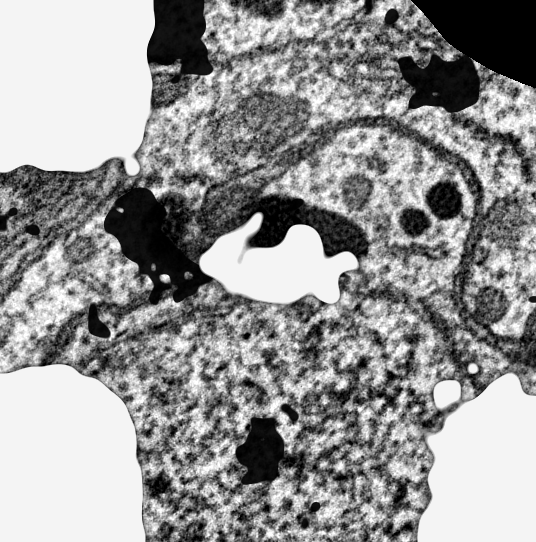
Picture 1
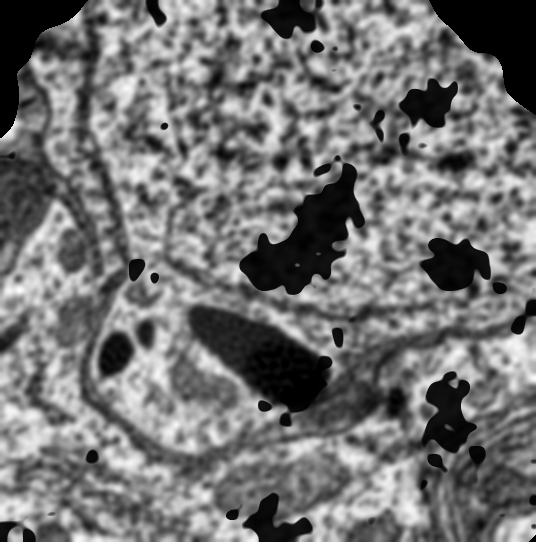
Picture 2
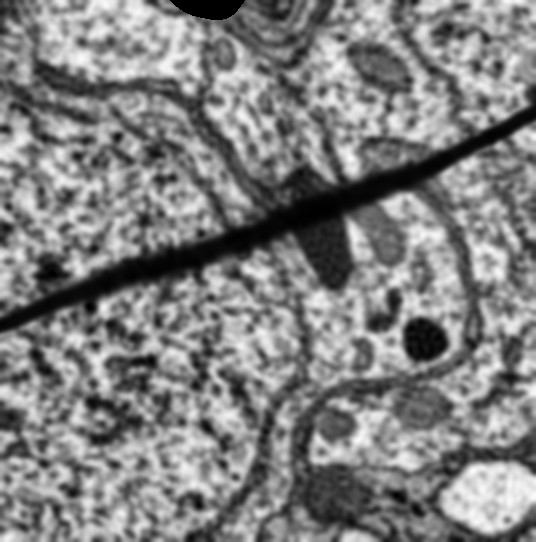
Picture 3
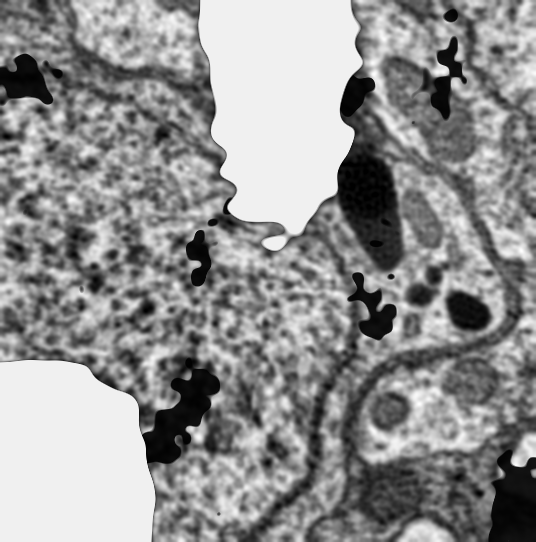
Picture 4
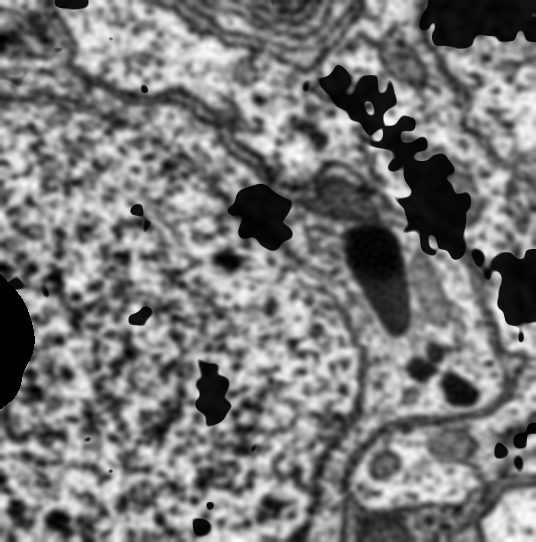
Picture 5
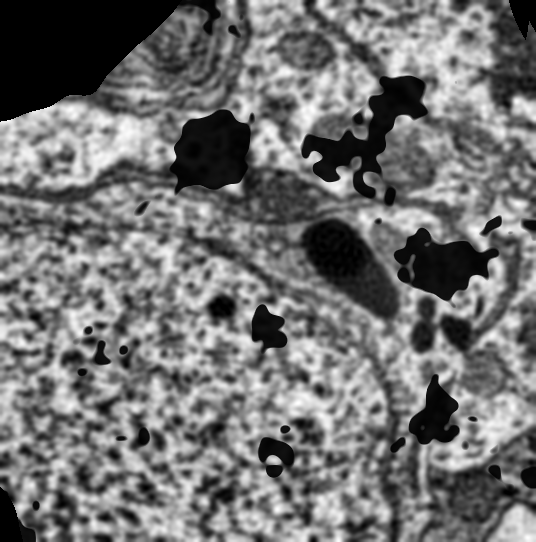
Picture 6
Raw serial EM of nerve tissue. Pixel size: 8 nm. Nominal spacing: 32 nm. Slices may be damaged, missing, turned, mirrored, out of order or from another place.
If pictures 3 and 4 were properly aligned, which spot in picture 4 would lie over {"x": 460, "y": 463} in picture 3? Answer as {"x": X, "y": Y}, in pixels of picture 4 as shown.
{"x": 513, "y": 436}

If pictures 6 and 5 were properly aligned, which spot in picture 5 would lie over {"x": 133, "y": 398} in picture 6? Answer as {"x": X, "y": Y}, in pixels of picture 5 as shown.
{"x": 105, "y": 315}

